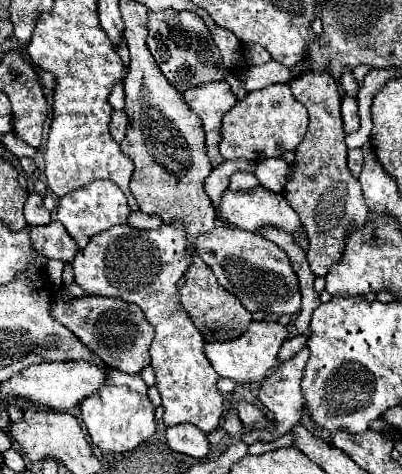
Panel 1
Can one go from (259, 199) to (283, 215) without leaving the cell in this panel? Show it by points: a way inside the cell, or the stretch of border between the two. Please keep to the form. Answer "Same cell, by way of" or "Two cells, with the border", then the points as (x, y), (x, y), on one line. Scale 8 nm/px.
Same cell, by way of (272, 213)

